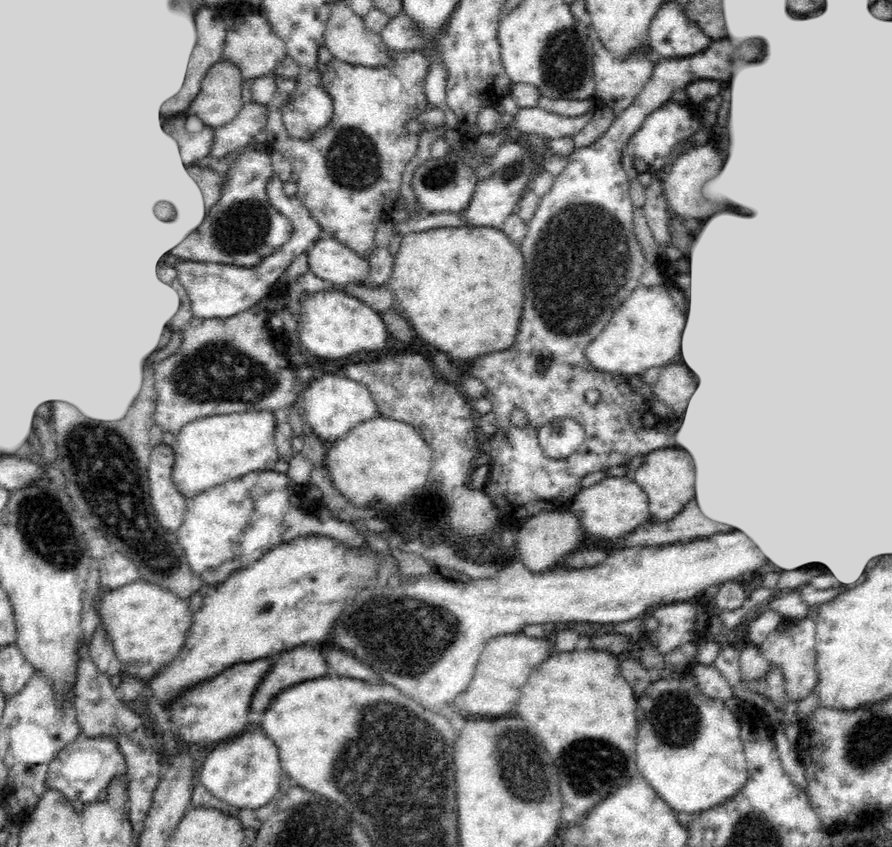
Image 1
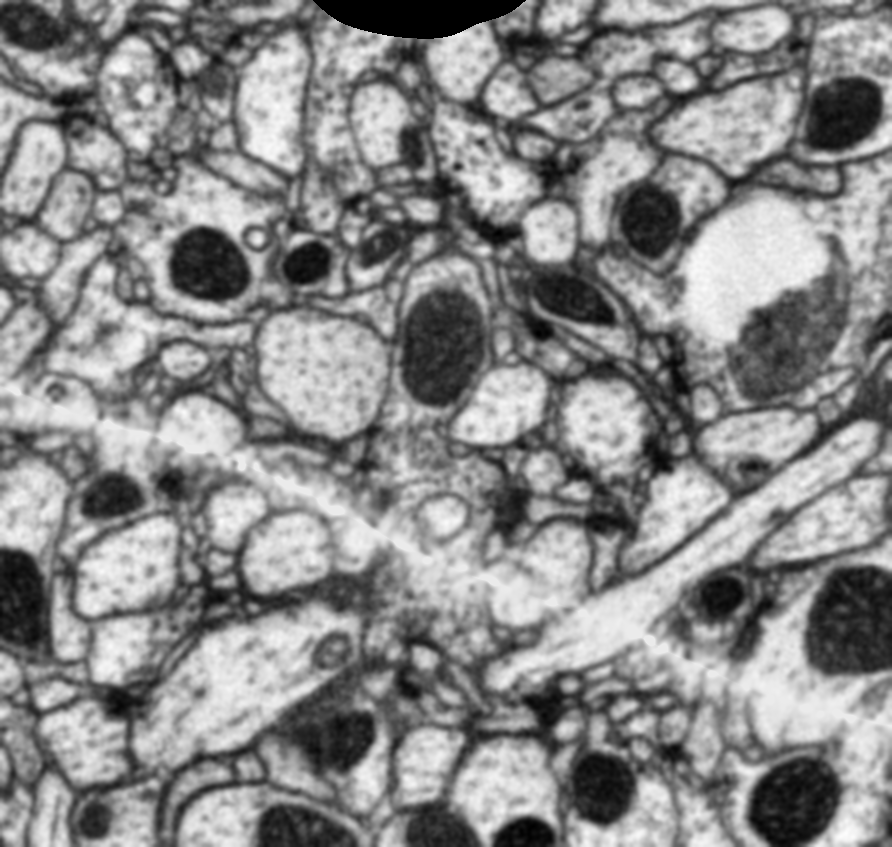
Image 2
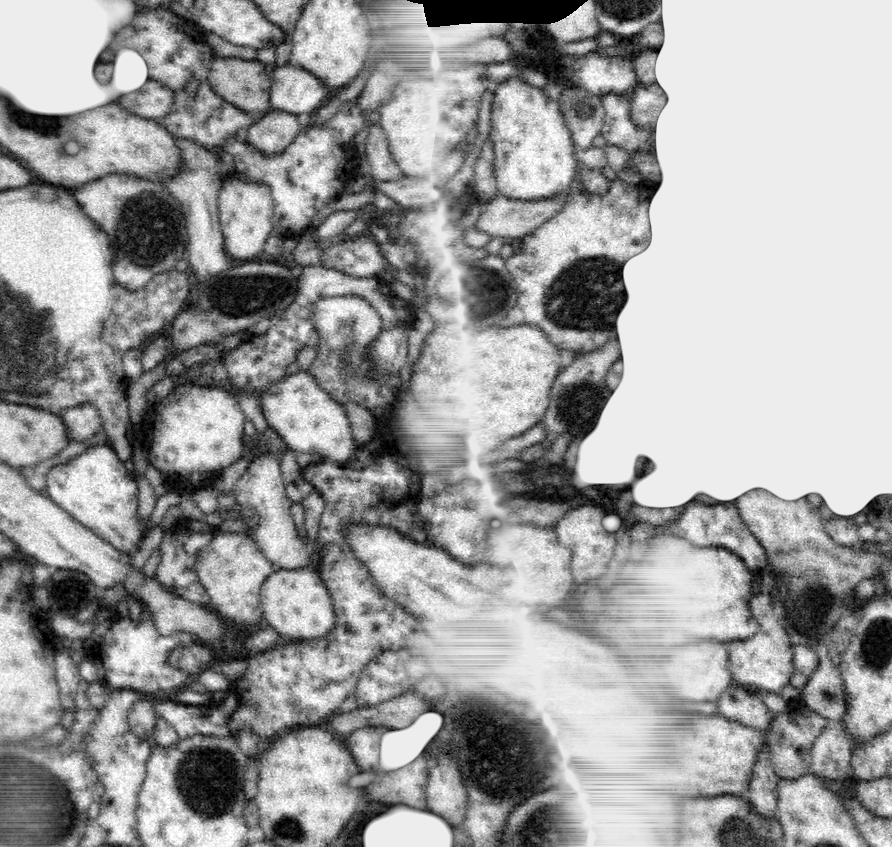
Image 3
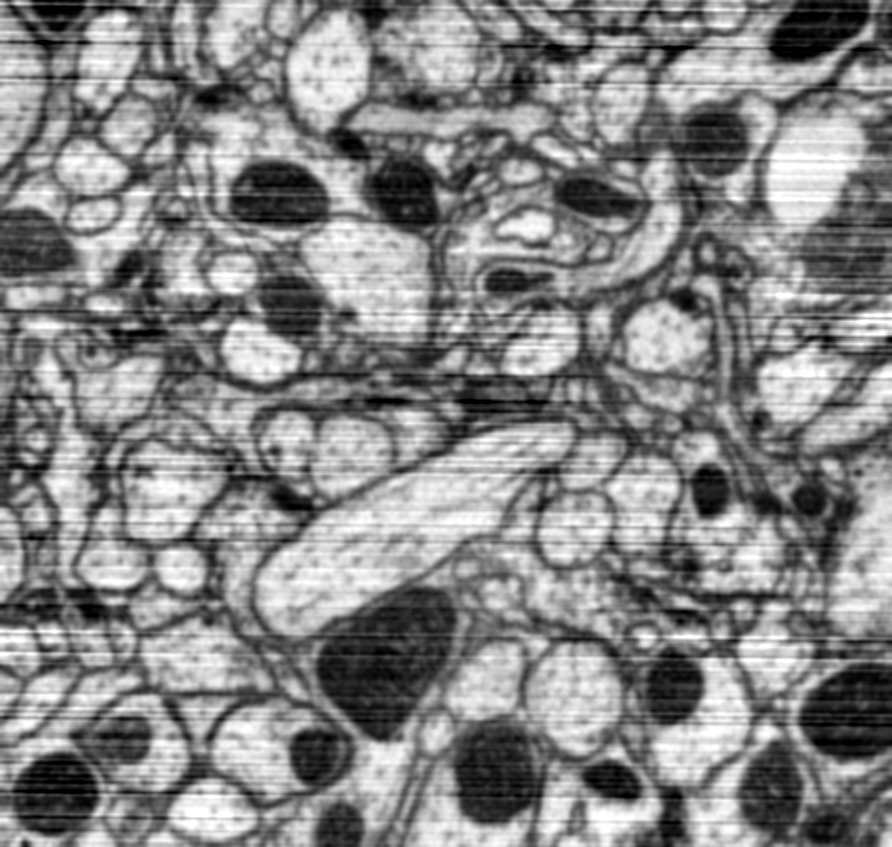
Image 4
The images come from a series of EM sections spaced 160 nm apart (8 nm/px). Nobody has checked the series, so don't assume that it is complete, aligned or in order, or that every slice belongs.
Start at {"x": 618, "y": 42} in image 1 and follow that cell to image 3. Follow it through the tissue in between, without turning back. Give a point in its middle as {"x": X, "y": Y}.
{"x": 330, "y": 39}

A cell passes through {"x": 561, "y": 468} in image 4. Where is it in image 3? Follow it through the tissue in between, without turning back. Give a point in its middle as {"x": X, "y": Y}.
{"x": 261, "y": 489}

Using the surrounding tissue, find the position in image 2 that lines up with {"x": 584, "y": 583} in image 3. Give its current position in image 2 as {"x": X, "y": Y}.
{"x": 233, "y": 562}

